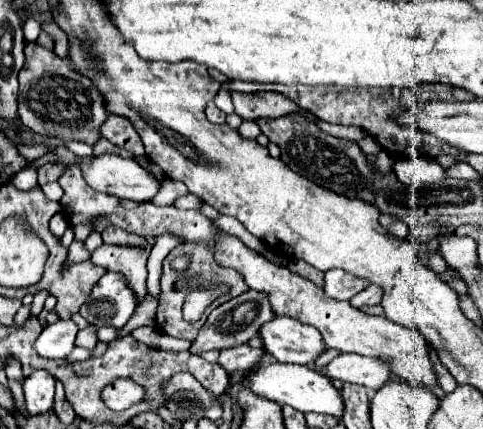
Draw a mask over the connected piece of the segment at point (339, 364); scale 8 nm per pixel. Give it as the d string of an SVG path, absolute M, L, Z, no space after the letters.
M340 353L336 359L332 359L326 365L324 375L330 381L340 379L342 383L356 383L368 387L370 391L380 389L384 383L388 383L394 377L390 361L354 355L354 353Z

